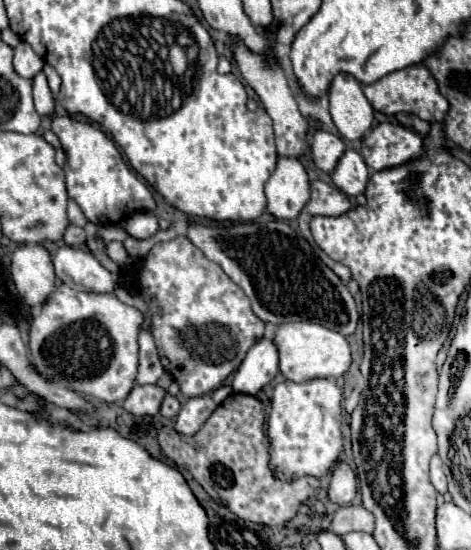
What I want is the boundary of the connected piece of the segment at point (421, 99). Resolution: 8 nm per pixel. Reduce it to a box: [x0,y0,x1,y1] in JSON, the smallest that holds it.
[362,65,448,123]

